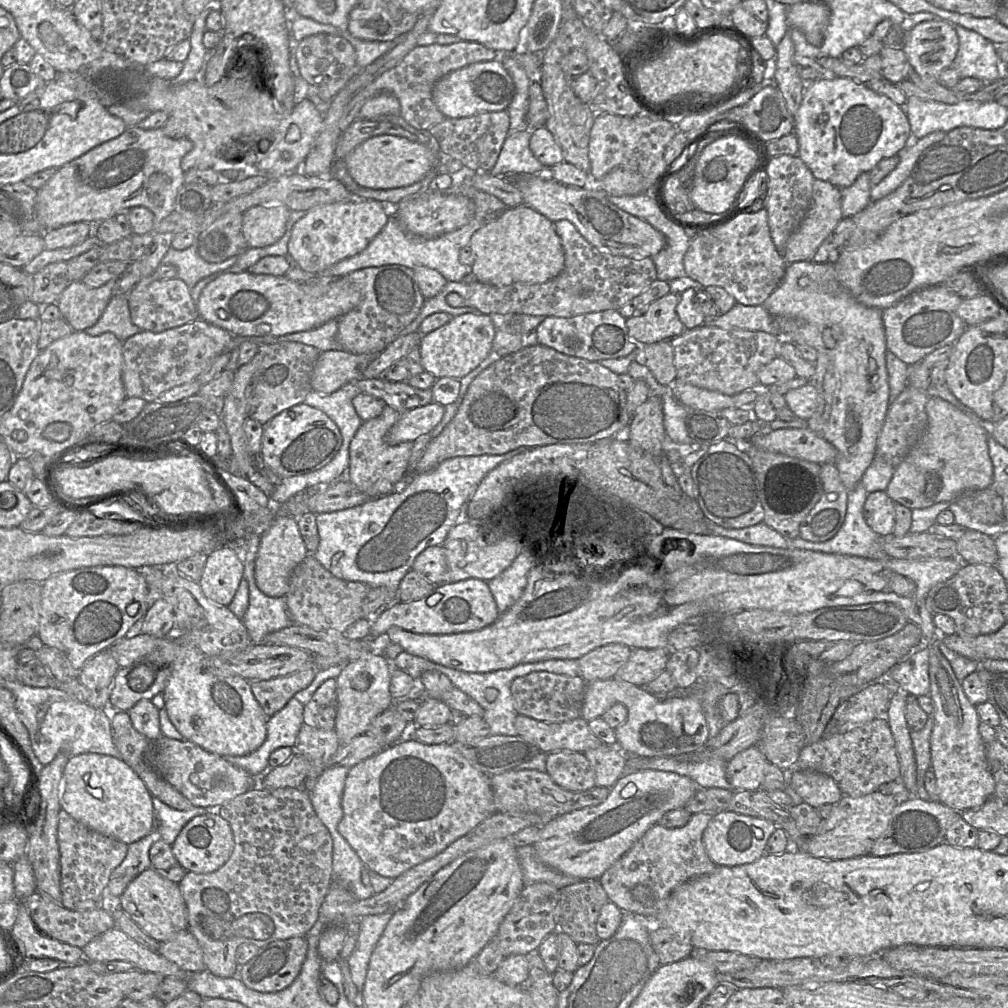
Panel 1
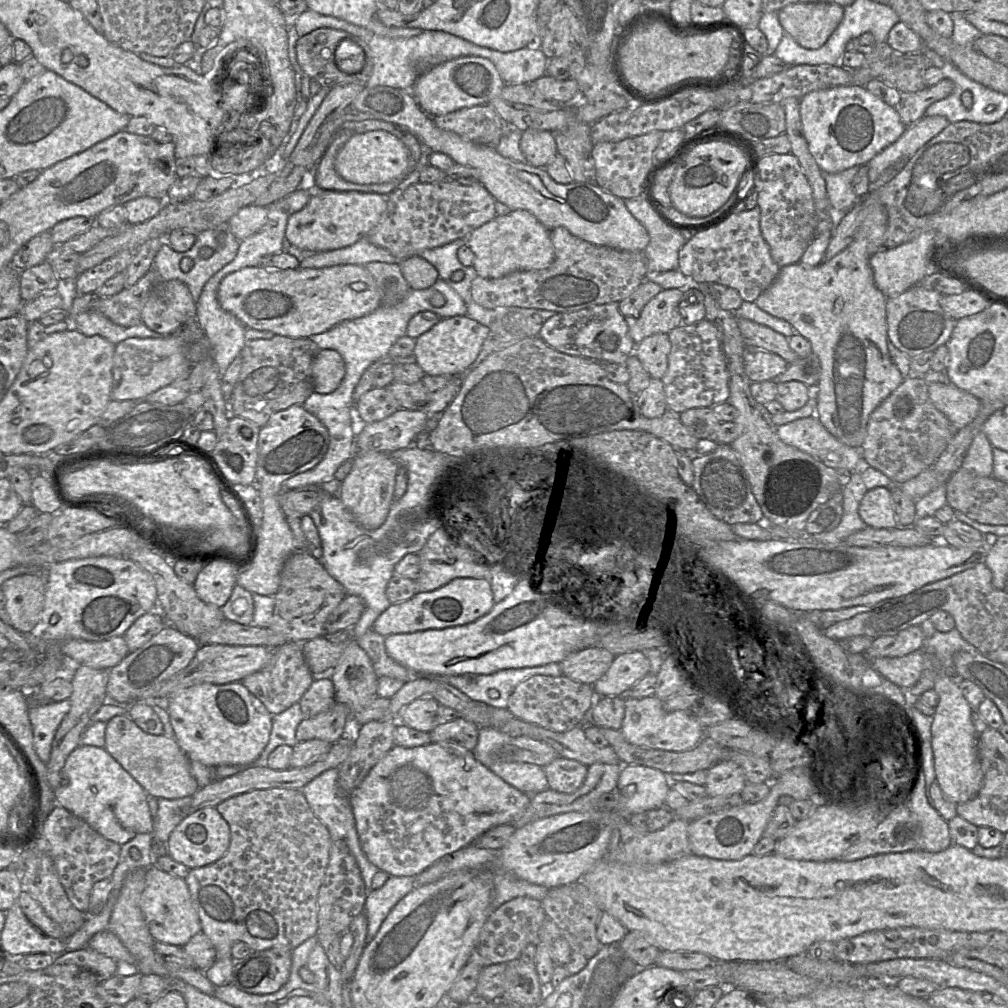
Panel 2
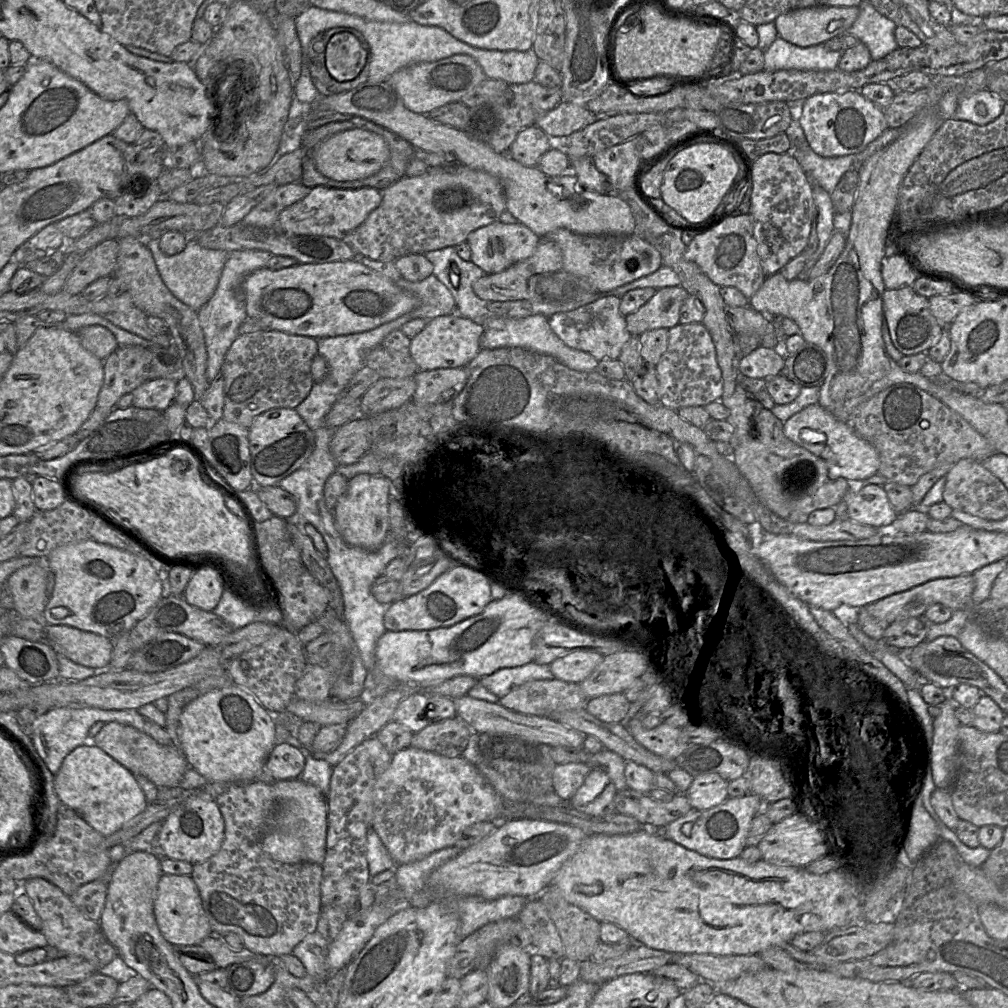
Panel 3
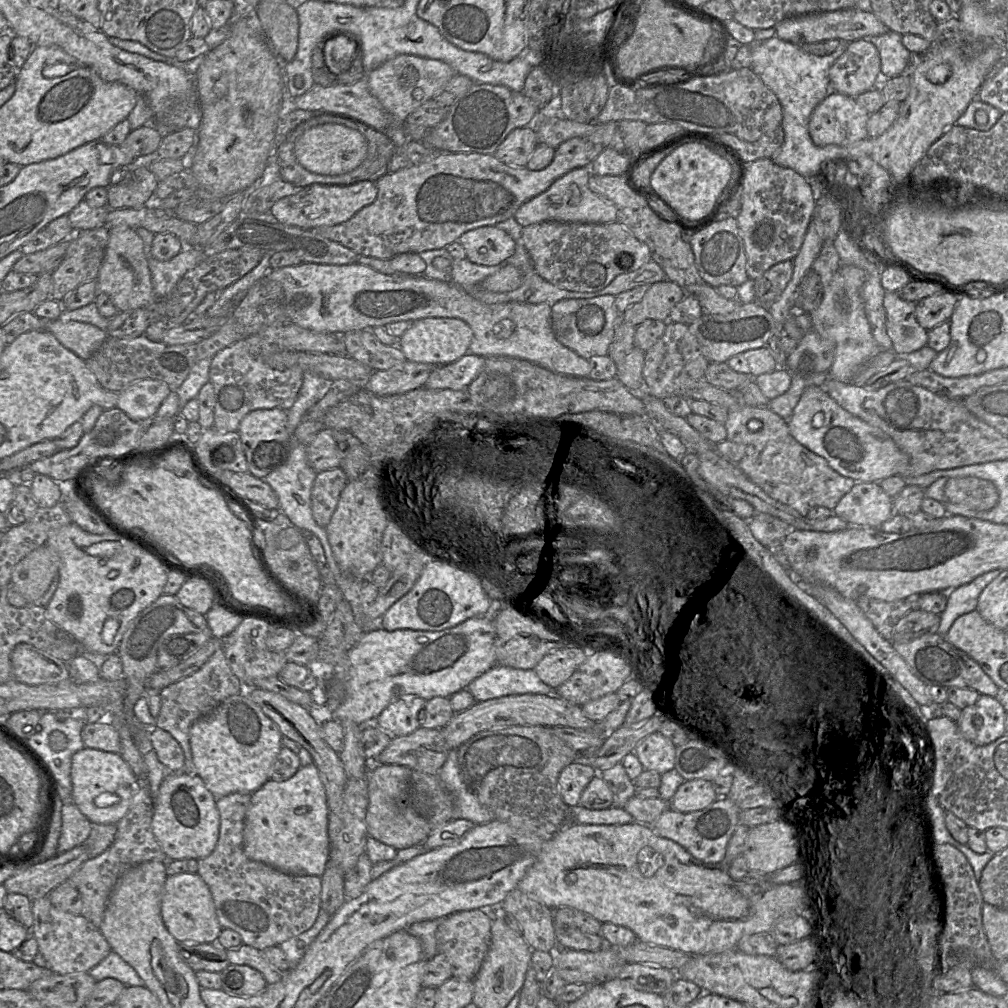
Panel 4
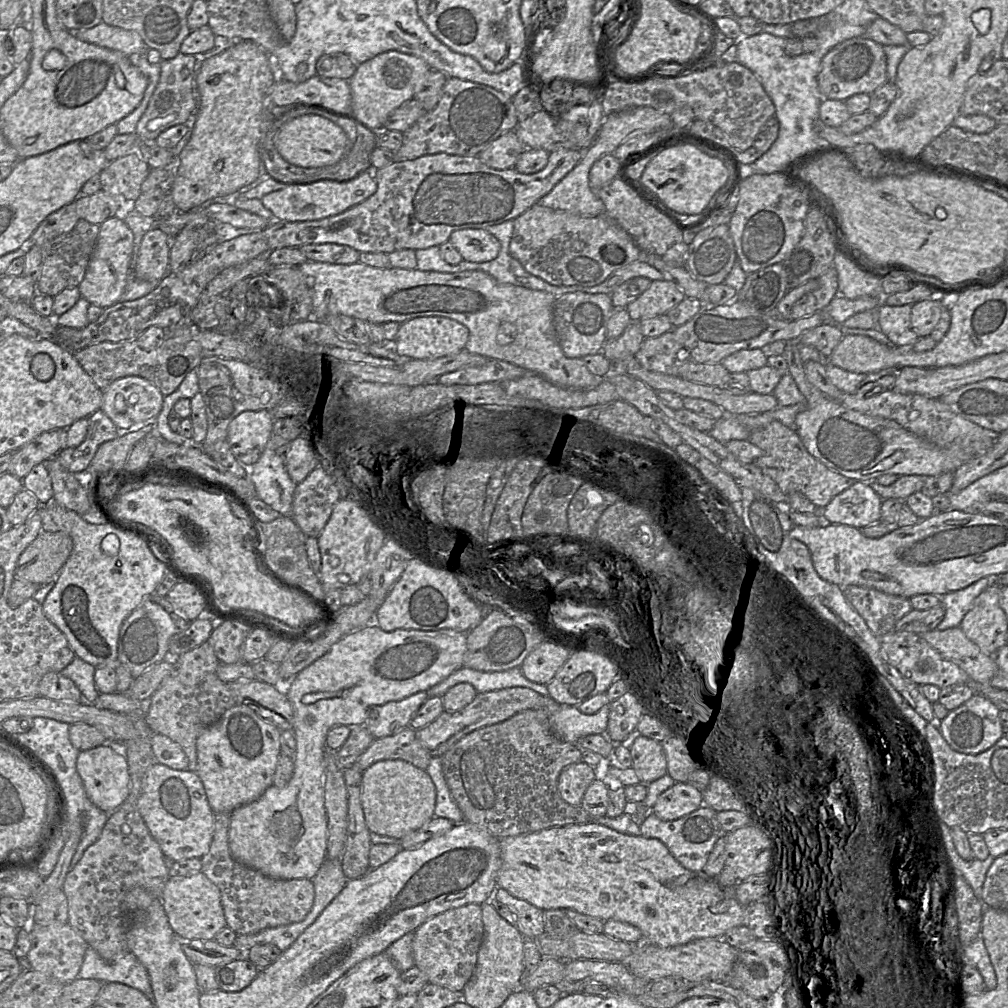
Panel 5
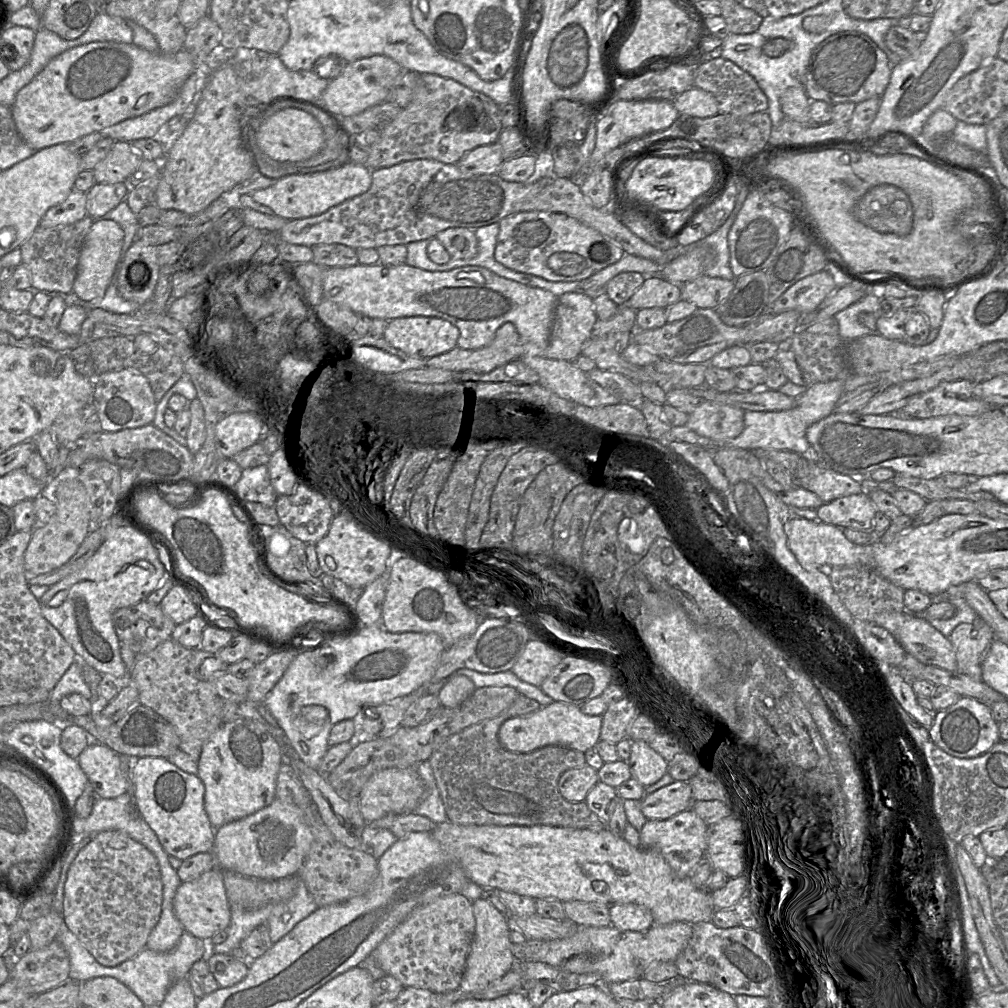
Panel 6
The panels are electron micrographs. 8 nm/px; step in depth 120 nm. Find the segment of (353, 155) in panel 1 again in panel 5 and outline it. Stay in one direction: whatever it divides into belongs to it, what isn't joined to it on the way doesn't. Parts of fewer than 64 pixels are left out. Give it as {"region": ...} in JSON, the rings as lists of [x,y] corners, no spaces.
{"region":[[[306,111],[281,126],[274,137],[274,146],[286,162],[302,168],[316,168],[331,166],[341,160],[349,149],[349,140],[333,121]]]}

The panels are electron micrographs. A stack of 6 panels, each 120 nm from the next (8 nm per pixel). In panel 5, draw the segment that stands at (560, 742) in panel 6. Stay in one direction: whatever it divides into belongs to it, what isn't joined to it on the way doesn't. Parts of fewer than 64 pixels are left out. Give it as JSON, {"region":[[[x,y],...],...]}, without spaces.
{"region":[[[609,705],[592,715],[583,714],[577,706],[561,706],[550,712],[550,724],[557,736],[576,744],[580,738],[587,735],[606,735],[608,717]]]}

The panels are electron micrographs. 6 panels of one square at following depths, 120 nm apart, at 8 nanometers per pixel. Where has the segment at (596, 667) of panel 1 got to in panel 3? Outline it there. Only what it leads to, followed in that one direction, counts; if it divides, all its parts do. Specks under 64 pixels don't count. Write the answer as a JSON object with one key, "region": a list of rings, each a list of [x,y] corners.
{"region":[[[576,651],[557,658],[549,667],[555,679],[579,684],[591,675],[603,658],[597,652]]]}

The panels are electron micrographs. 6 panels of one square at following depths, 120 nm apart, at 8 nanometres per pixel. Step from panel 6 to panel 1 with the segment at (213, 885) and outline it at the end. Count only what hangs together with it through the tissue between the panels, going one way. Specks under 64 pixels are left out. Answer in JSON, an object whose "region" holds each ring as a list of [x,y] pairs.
{"region":[[[153,867],[140,873],[119,898],[121,909],[158,942],[167,942],[188,929],[188,910],[179,885],[162,877]]]}

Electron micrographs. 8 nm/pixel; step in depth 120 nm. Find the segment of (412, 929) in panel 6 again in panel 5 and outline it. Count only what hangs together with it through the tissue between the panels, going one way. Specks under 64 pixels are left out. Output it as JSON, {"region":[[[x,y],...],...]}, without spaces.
{"region":[[[479,904],[451,908],[429,918],[414,931],[414,964],[426,975],[429,983],[461,992],[474,972],[483,937],[484,925]]]}

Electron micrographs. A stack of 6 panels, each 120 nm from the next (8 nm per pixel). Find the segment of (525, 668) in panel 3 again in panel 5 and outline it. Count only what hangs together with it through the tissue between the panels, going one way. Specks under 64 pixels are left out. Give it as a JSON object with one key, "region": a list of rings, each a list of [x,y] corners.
{"region":[[[462,667],[453,672],[443,681],[426,691],[429,697],[442,697],[448,689],[458,683],[468,683],[477,693],[486,693],[506,688],[522,687],[531,689],[542,696],[549,696],[546,685],[529,681],[520,670],[515,667],[506,671],[483,672]]]}

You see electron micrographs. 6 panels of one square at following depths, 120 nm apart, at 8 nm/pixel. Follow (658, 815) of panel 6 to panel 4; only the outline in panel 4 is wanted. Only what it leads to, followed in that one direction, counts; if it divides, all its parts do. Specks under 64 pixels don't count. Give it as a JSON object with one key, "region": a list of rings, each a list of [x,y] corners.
{"region":[[[704,779],[685,780],[670,799],[670,809],[688,813],[702,810],[716,800],[710,781]]]}

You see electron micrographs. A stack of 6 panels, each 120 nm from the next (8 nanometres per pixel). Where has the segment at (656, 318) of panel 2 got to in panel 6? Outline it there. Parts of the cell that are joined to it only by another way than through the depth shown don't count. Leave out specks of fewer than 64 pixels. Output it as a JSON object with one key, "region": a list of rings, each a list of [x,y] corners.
{"region":[[[662,277],[645,279],[633,296],[624,304],[635,310],[644,308],[666,308],[681,299],[681,286]]]}

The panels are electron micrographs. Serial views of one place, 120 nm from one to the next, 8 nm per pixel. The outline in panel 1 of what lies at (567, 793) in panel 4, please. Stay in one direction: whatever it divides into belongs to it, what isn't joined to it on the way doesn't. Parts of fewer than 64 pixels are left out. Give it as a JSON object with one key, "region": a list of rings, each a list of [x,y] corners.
{"region":[[[581,752],[548,753],[546,772],[557,785],[565,790],[580,792],[595,787],[595,771]]]}

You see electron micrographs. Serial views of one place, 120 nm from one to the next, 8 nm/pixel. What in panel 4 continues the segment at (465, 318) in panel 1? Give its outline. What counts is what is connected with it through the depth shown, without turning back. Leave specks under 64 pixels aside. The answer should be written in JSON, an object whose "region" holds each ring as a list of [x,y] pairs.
{"region":[[[424,318],[412,322],[398,340],[405,359],[418,363],[446,365],[455,362],[469,352],[473,338],[471,327],[457,318]]]}

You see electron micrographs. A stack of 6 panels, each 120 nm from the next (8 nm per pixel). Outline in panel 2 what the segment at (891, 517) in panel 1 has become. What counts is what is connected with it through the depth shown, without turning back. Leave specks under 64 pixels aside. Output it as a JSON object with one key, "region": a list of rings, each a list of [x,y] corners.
{"region":[[[877,487],[868,490],[860,502],[858,511],[867,527],[886,529],[898,525],[891,491],[888,488]]]}

